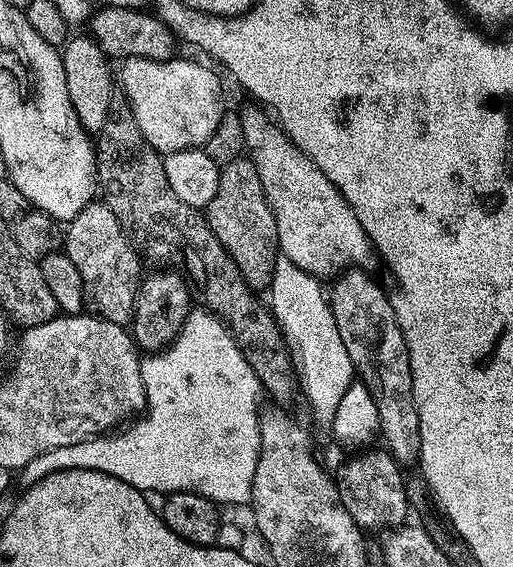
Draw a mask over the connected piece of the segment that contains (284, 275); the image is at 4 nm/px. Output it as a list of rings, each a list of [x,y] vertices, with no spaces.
[[[281,258],[277,261],[277,269],[273,272],[273,304],[271,311],[277,318],[281,331],[295,357],[299,370],[299,382],[305,386],[305,394],[313,406],[313,412],[321,419],[325,430],[331,429],[335,418],[333,400],[337,400],[337,376],[341,376],[341,364],[353,364],[351,354],[347,354],[347,346],[343,346],[343,337],[339,334],[339,326],[335,326],[335,314],[330,301],[321,293],[322,281],[304,272],[289,260]]]

